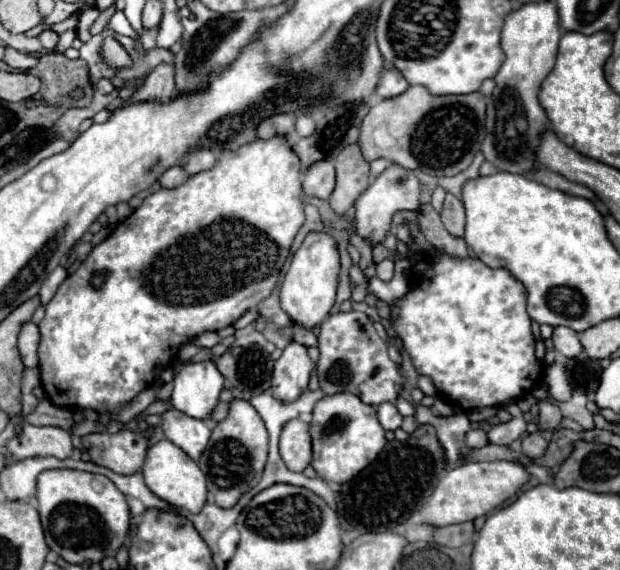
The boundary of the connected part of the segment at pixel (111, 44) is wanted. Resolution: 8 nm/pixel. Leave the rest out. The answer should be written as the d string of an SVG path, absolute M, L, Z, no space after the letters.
M105 39L105 45L103 45L103 57L105 61L111 65L111 67L129 67L133 65L131 57L125 53L125 49L115 41L115 39Z

